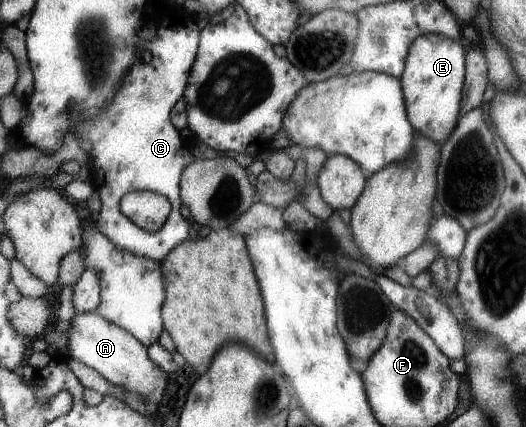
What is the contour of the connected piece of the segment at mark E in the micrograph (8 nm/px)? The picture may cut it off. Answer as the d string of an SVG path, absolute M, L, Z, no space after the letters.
M423 33L413 40L413 44L409 46L409 57L405 60L405 68L402 70L399 82L402 87L402 95L406 103L406 115L410 121L410 125L414 127L423 136L433 139L441 145L441 142L448 137L453 130L457 119L459 118L462 100L463 88L463 52L461 42L451 40L450 38L435 33Z

